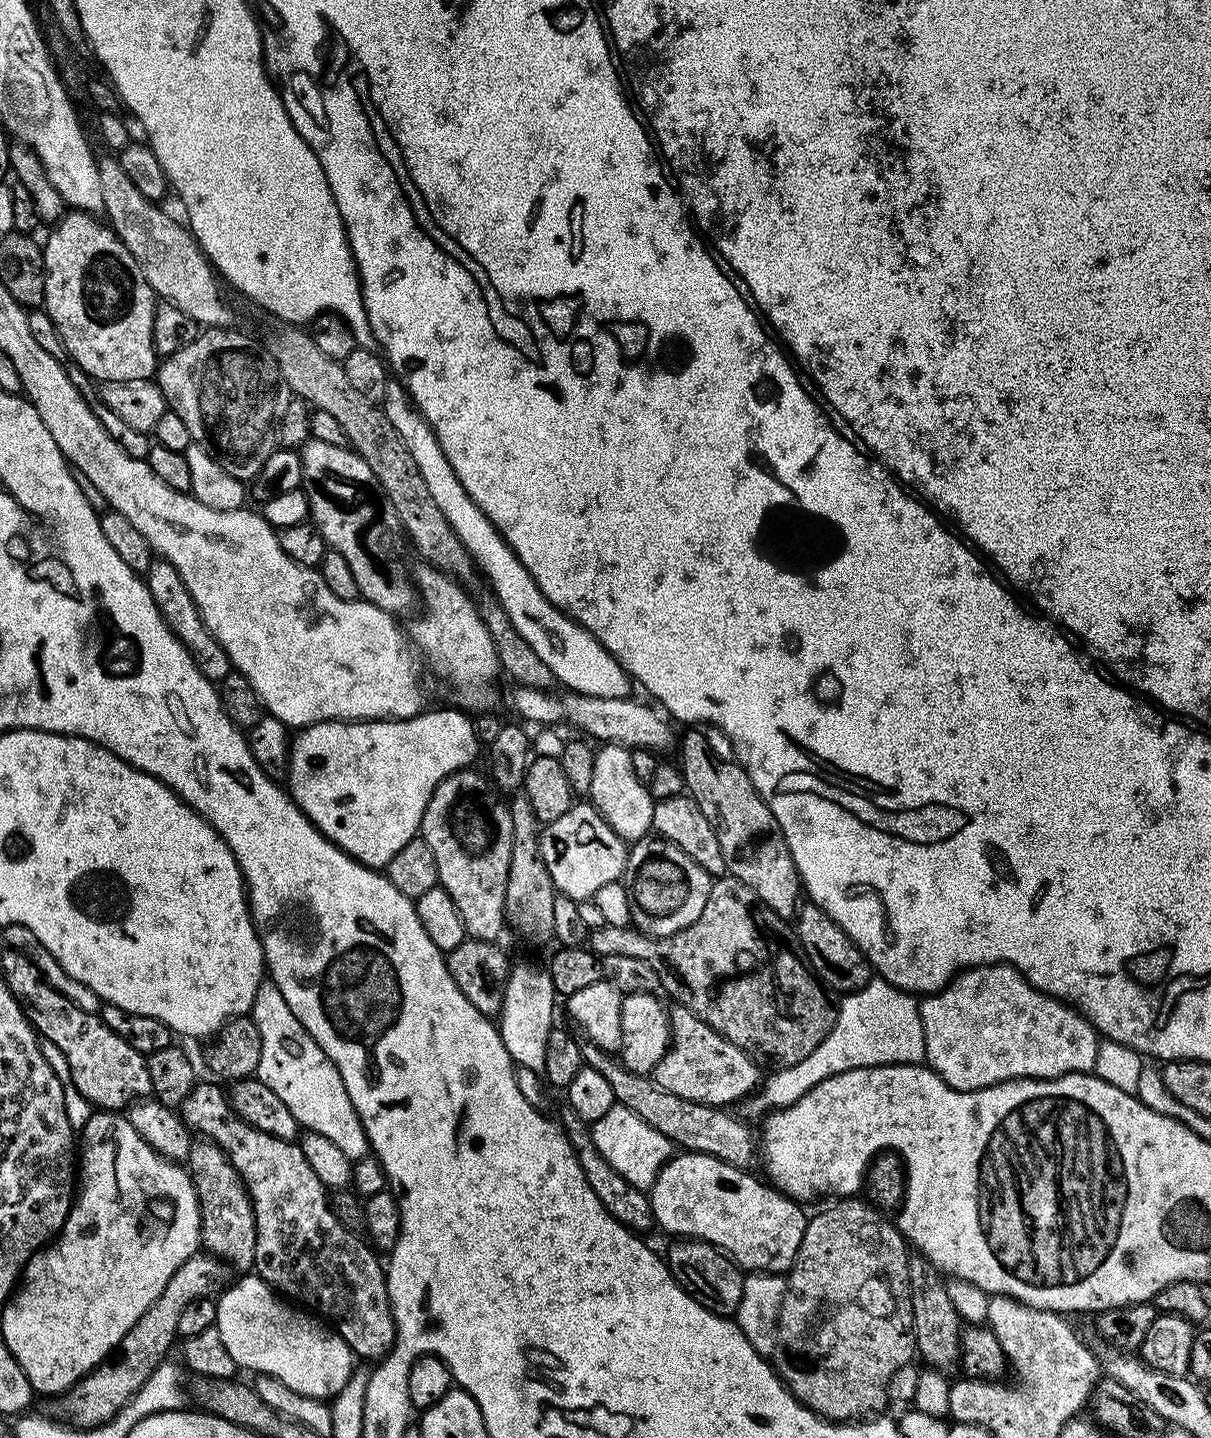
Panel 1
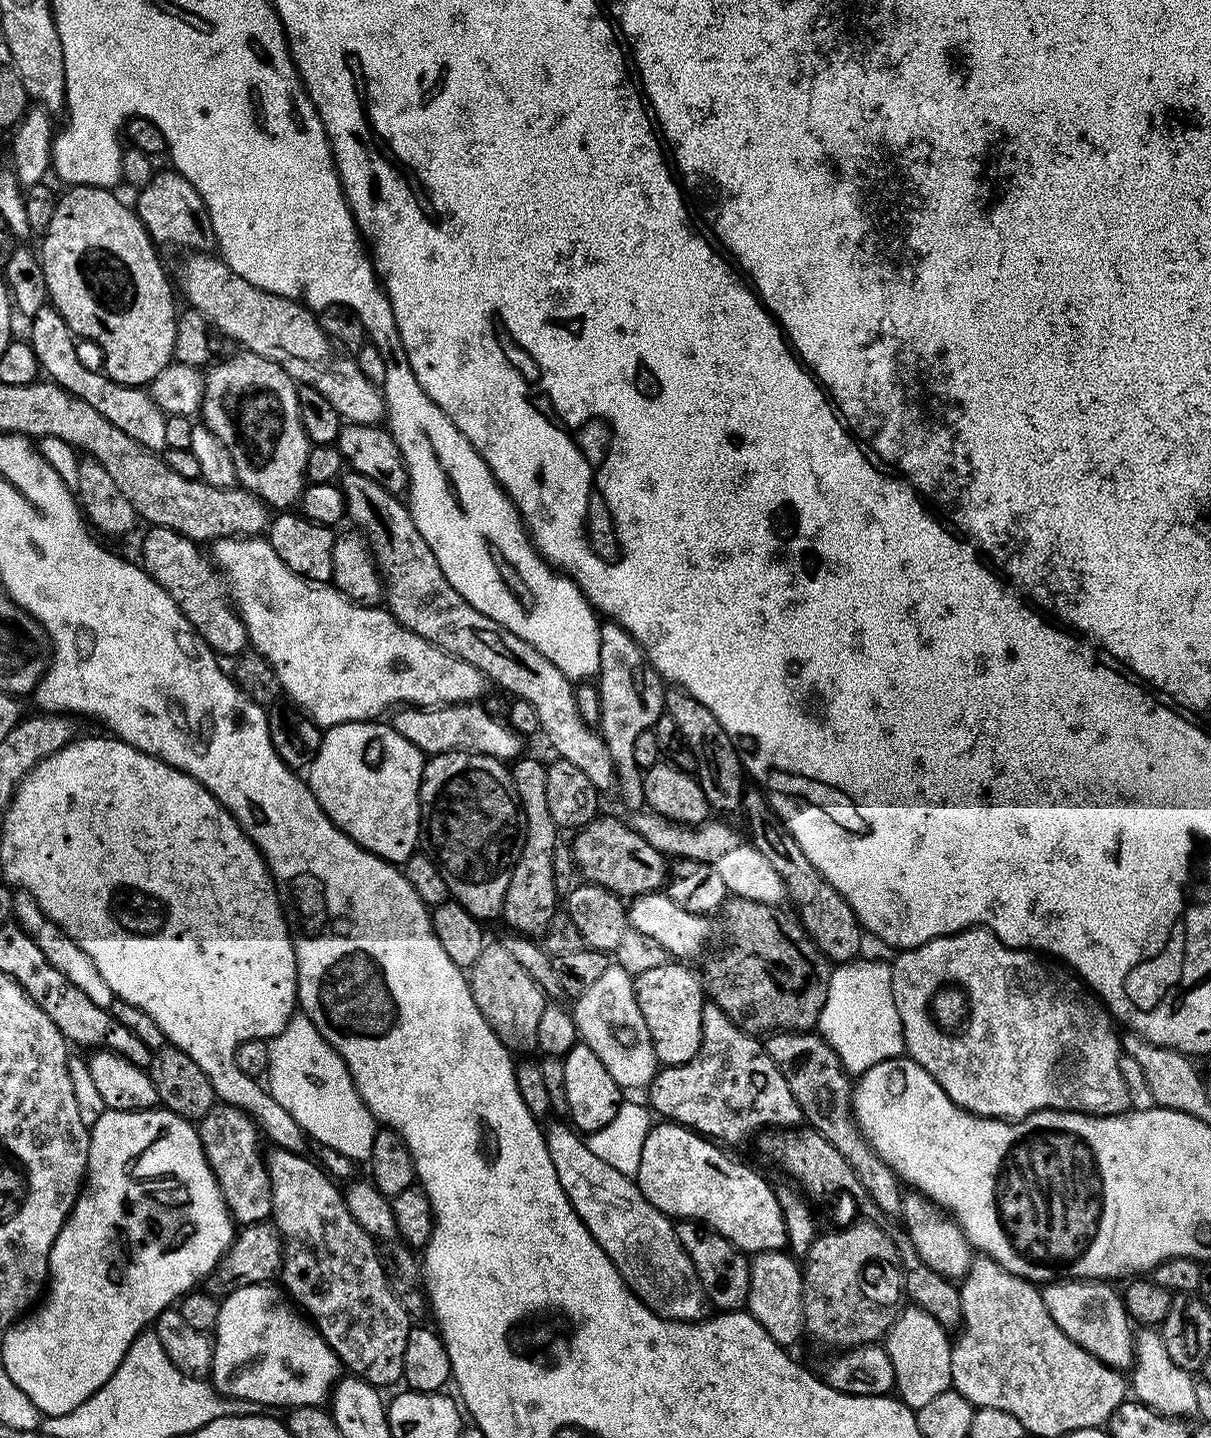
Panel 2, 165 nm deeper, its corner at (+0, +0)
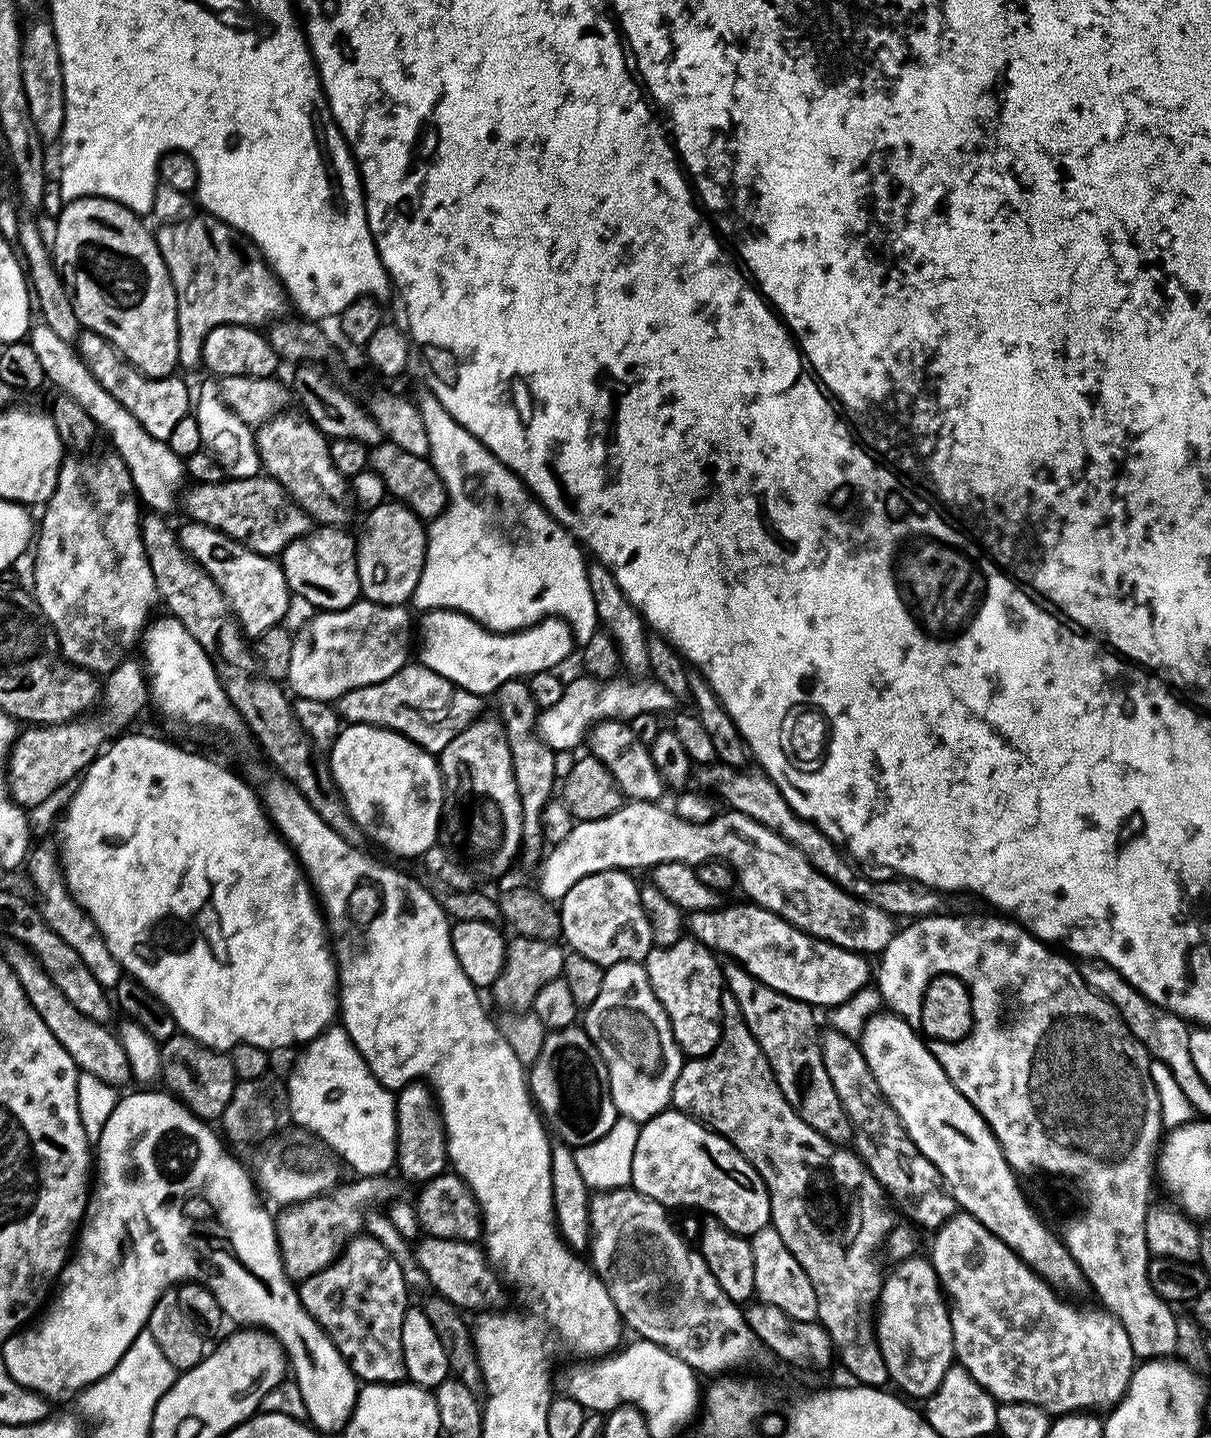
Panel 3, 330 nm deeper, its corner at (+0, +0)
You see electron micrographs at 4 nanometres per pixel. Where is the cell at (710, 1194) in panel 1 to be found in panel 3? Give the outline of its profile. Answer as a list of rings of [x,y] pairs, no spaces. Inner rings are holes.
[[[665,1110],[640,1124],[638,1143],[634,1146],[631,1187],[669,1210],[701,1208],[708,1212],[704,1214],[722,1221],[731,1232],[740,1236],[751,1238],[758,1230],[769,1227],[772,1219],[770,1198],[758,1170],[746,1162],[744,1155],[729,1140],[684,1112]]]

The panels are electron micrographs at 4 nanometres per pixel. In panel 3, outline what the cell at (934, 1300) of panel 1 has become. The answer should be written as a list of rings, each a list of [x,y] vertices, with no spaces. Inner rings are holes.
[[[725,959],[722,964],[724,974],[724,986],[727,992],[734,994],[734,1002],[738,1002],[738,1010],[742,1010],[742,1018],[746,1018],[746,1026],[750,1026],[750,1034],[762,1046],[762,1054],[766,1054],[766,1062],[770,1062],[770,1070],[790,1106],[806,1122],[806,1126],[814,1126],[818,1134],[830,1138],[841,1146],[847,1145],[852,1138],[852,1127],[846,1110],[842,1110],[842,1101],[838,1098],[838,1090],[834,1090],[834,1082],[830,1082],[830,1073],[826,1070],[826,1062],[822,1058],[822,1046],[820,1038],[822,1028],[816,1025],[817,1013],[813,1005],[803,1004],[800,1000],[790,998],[778,990],[770,990],[766,982],[758,982],[754,974],[750,974],[736,960]]]

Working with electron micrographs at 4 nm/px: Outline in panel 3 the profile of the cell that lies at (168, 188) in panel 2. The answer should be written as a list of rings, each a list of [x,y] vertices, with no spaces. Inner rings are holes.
[[[193,214],[183,220],[161,224],[164,225],[155,229],[154,235],[176,291],[181,369],[201,367],[202,346],[206,342],[206,334],[210,334],[214,326],[264,326],[260,324],[267,325],[281,315],[279,312],[286,303],[284,285],[251,240],[207,214]]]

